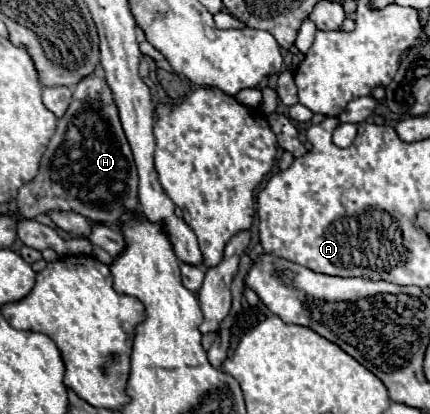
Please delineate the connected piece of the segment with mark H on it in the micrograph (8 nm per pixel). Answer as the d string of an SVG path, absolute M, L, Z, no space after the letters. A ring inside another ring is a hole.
M90 75L74 87L72 103L64 117L58 119L58 127L42 155L40 173L20 189L18 207L24 211L22 217L58 209L76 211L92 221L116 227L124 209L138 207L136 165L114 107L112 91L104 79ZM30 203L36 203L34 211L30 211Z

